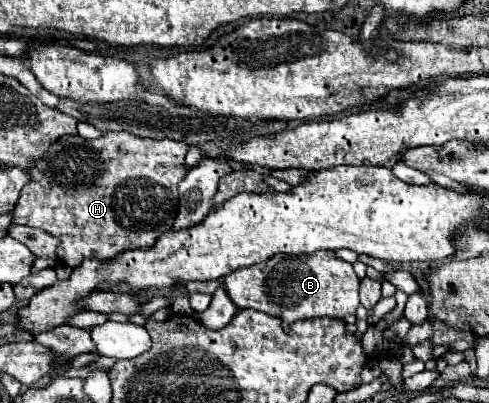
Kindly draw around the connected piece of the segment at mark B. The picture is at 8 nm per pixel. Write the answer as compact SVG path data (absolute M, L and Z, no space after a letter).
M315 251L311 255L273 255L265 263L241 267L223 277L229 299L239 309L259 309L283 319L285 325L297 319L331 317L345 319L359 307L359 277L351 263L339 259L333 251Z

